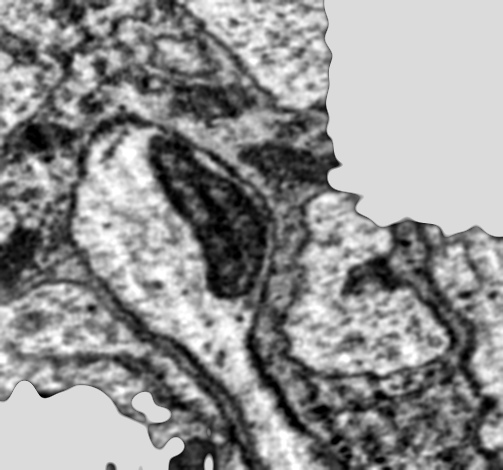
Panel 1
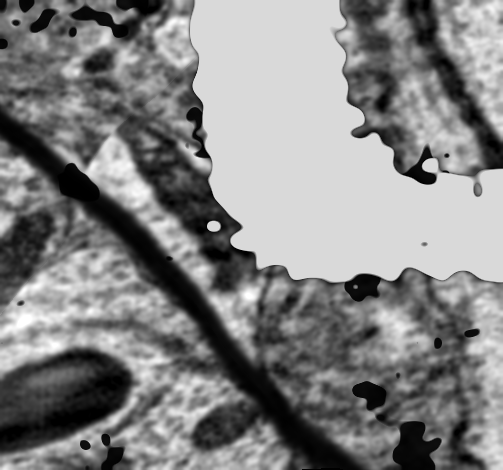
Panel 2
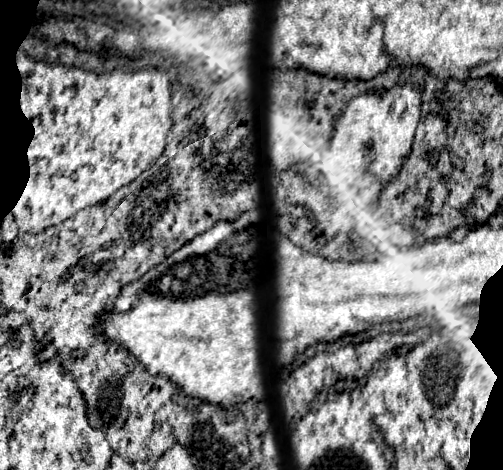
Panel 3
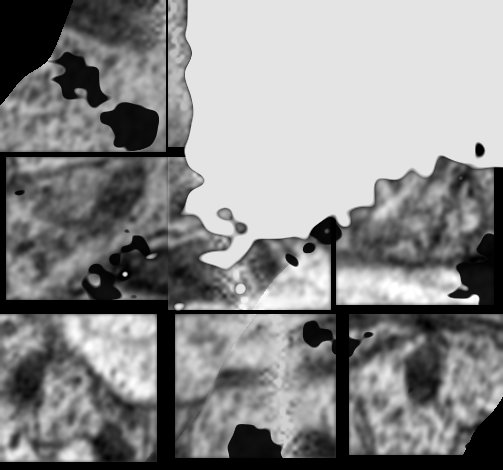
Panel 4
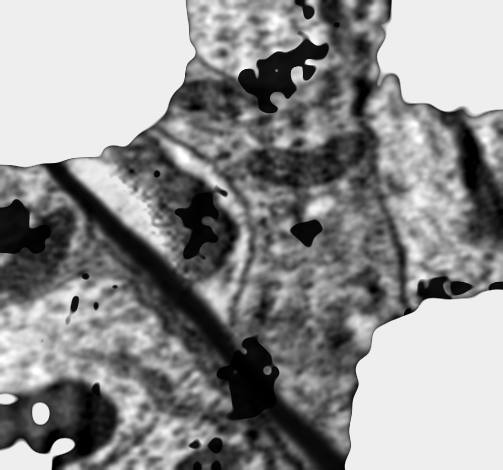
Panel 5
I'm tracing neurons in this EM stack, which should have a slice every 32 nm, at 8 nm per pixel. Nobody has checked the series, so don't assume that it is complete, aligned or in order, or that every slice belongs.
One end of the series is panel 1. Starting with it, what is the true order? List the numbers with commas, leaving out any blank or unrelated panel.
1, 4, 3, 2, 5

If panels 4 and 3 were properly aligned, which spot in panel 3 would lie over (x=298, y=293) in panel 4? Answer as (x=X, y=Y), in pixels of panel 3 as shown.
(x=288, y=309)

